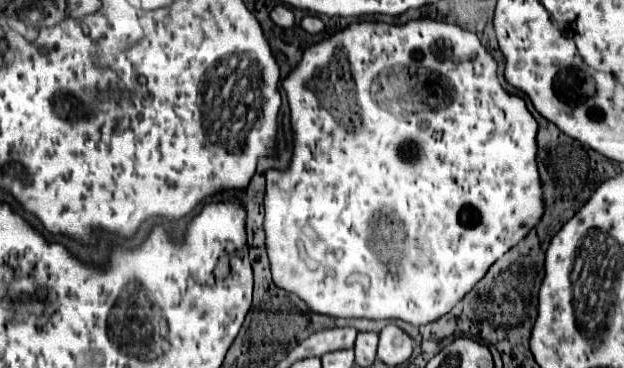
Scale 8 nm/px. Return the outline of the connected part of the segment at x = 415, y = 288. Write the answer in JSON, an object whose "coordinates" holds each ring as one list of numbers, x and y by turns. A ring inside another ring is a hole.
{"coordinates":[[413,20,403,26,389,26,389,24,375,24,375,22,361,22,349,24,345,30,325,38,319,44,313,44,305,50,301,64,283,80,283,88,289,94,289,108,291,108,291,126,295,132,295,146,291,166,285,172,267,170,267,192,265,192,265,234,267,234,267,254,271,260,271,274,273,282,279,288,285,288,297,294,309,312,329,314,335,318,399,318,411,322,415,326,433,322,447,314,487,272,493,260,501,258,515,242,519,242,529,228,533,228,539,218,543,216,543,194,541,182,537,174,535,154,535,134,537,122,529,114,525,102,521,98,509,96,499,80,497,80,497,62,493,56,481,46,479,38,467,30,461,30,455,24,443,24,435,20],[405,66,421,66,431,68,429,72,437,80,435,90,423,92,425,104,405,104,403,108,385,108,383,98,371,96,371,92,361,98,357,90,369,90,369,86,359,88,357,76,381,76,385,70,391,68,405,68]]}

